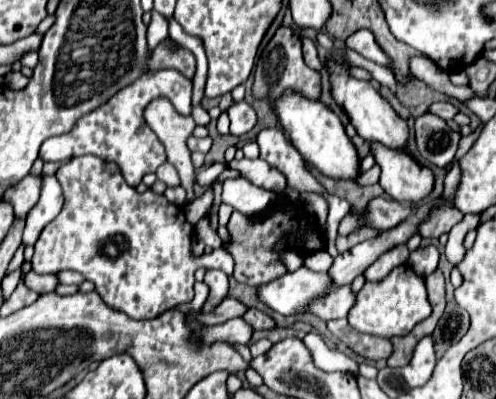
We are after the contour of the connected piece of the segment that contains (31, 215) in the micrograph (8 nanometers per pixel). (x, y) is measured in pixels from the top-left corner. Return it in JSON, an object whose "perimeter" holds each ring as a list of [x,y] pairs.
{"perimeter":[[[43,177],[43,187],[41,187],[41,197],[35,203],[35,207],[27,213],[27,225],[23,231],[23,243],[33,245],[35,239],[39,237],[39,231],[53,221],[63,207],[63,195],[61,187],[55,177]]]}

